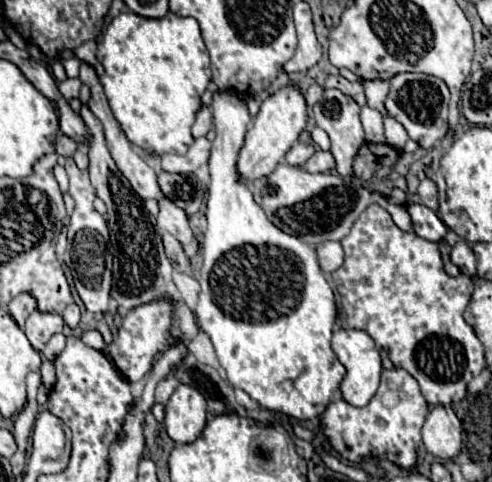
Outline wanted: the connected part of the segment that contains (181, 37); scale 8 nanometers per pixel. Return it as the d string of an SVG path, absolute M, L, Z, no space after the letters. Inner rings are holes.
M133 12L119 14L117 18L113 18L103 30L103 34L99 36L97 58L105 68L99 80L103 84L111 112L121 124L131 144L139 146L145 152L183 154L193 142L191 126L195 122L195 114L201 108L199 98L205 92L205 88L209 88L209 82L211 82L209 52L203 44L199 24L195 18L181 18L171 12L167 16L171 16L171 20L169 18L149 20Z

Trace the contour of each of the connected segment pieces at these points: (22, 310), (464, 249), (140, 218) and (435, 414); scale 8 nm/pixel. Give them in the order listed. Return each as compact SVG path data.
M19 294L15 296L9 304L7 304L7 312L11 314L11 318L15 318L15 322L19 326L23 326L23 322L27 320L27 316L35 310L35 300L29 294Z
M461 240L457 242L453 248L451 248L451 262L455 266L459 266L459 270L463 274L469 274L469 276L475 276L475 254L471 250L471 246Z
M87 106L81 108L81 118L85 126L91 132L91 156L89 156L89 174L91 184L97 190L97 196L107 204L107 216L109 216L109 232L111 232L111 244L115 250L113 258L113 286L111 296L119 302L117 310L119 314L127 314L135 306L143 306L153 300L165 300L171 302L173 314L171 314L171 336L179 342L189 343L196 336L198 328L193 320L193 312L187 308L187 304L181 300L181 294L177 292L173 278L171 278L171 264L163 252L161 236L157 236L153 222L149 220L149 212L143 210L143 198L131 190L131 184L123 174L119 174L119 168L115 166L115 160L111 158L111 152L107 150L105 136L101 122L91 114Z
M435 406L423 424L423 444L429 454L449 460L461 454L463 426L451 408Z

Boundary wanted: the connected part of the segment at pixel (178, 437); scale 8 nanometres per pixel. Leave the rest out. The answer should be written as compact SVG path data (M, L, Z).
M179 384L165 406L165 430L173 442L195 442L207 424L207 402L191 386Z

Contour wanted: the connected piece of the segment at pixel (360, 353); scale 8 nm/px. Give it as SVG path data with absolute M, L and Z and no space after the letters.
M341 328L333 334L331 346L339 362L347 368L347 376L341 382L343 398L353 406L367 406L367 402L371 402L371 398L375 396L375 390L379 388L379 378L381 378L381 358L373 338L365 330Z

